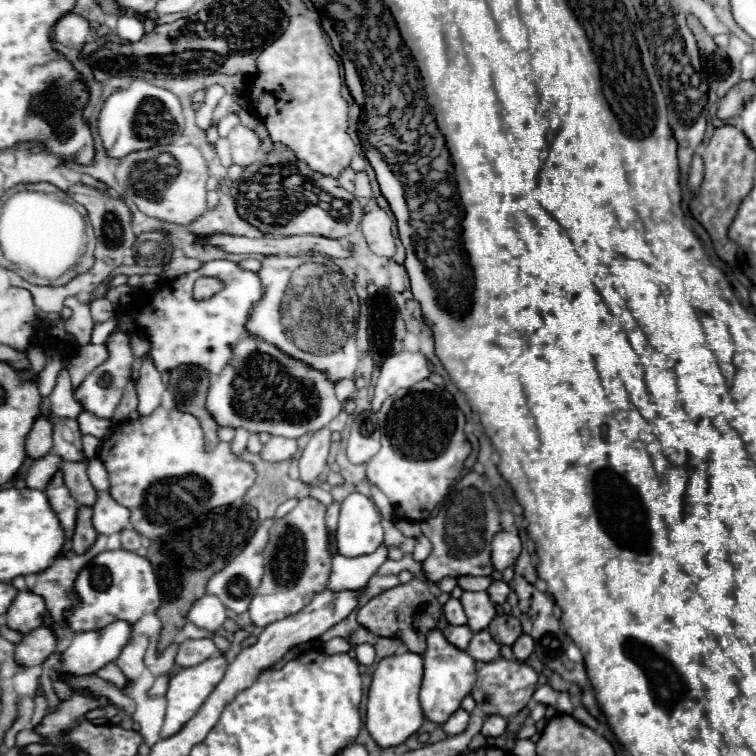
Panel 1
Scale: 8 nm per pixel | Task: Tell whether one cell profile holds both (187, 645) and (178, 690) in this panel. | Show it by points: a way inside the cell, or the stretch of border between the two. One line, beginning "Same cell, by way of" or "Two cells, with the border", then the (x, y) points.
Two cells, with the border (176, 670), (197, 666), (198, 664), (204, 662), (204, 660), (207, 660), (208, 658), (211, 658), (213, 655), (219, 653)

